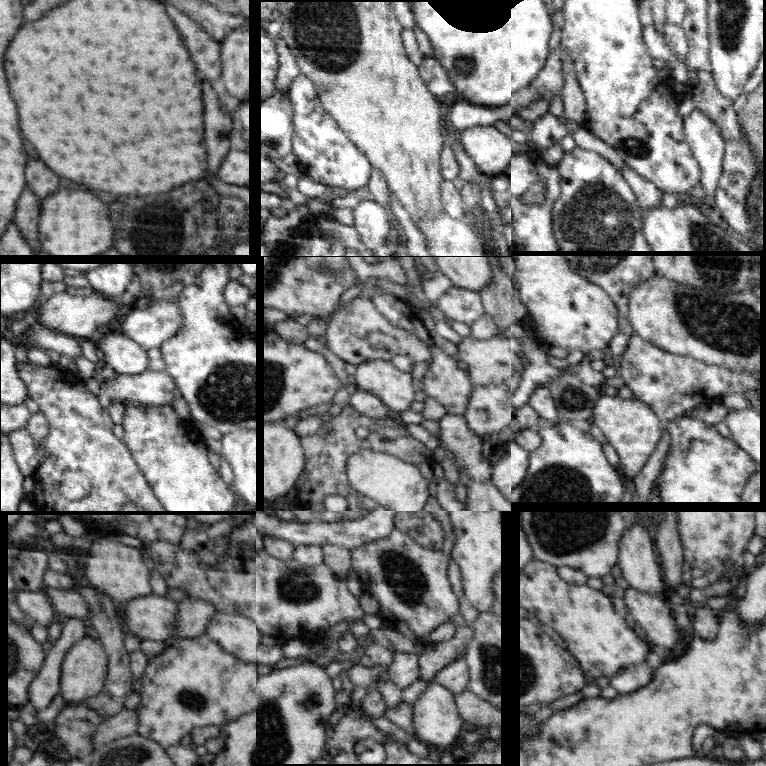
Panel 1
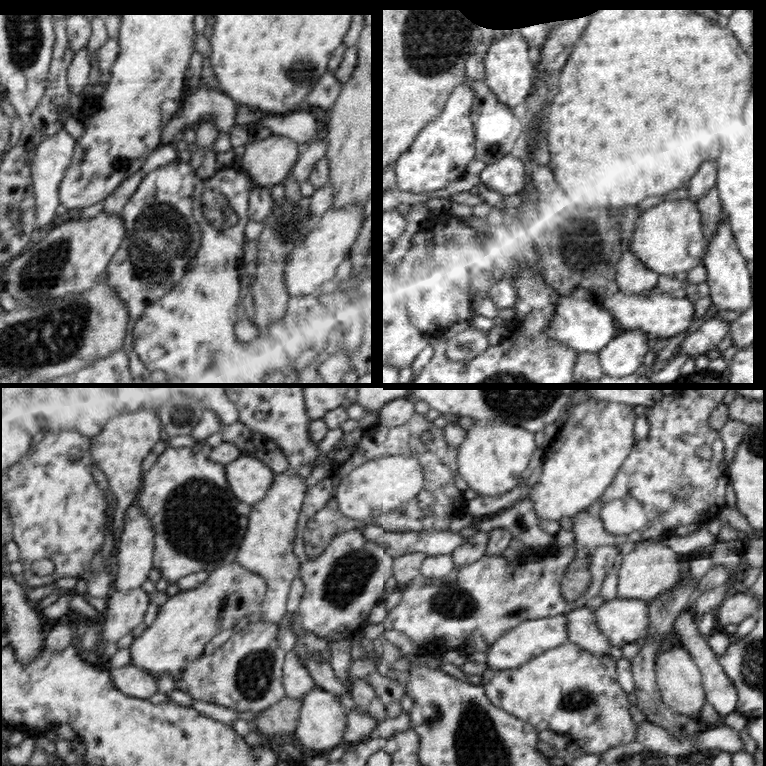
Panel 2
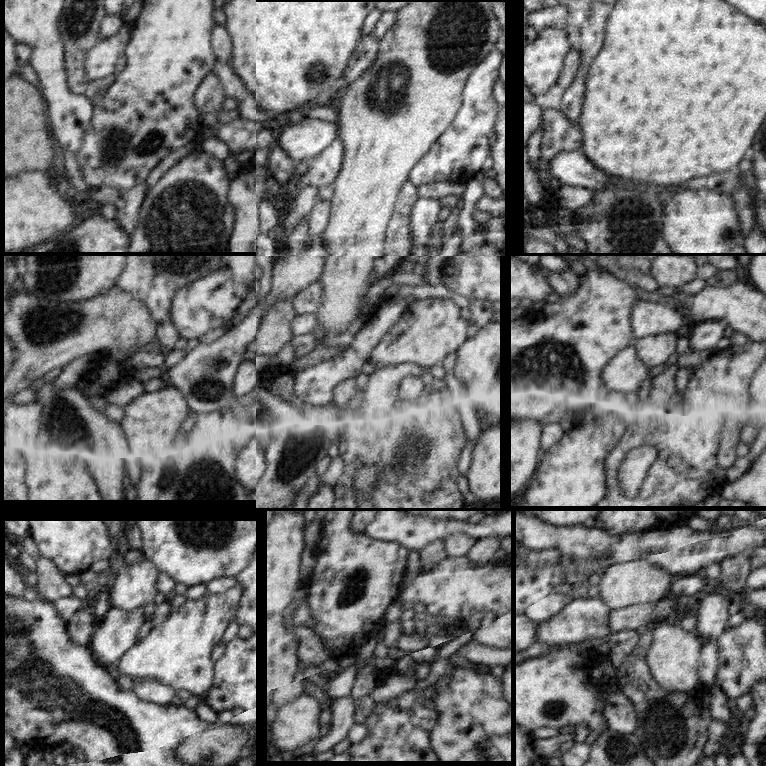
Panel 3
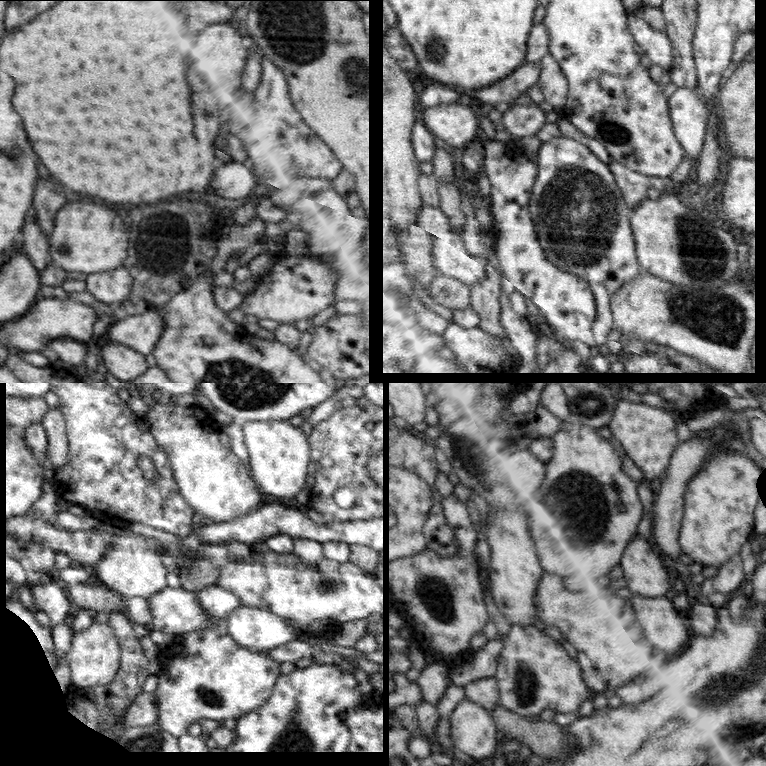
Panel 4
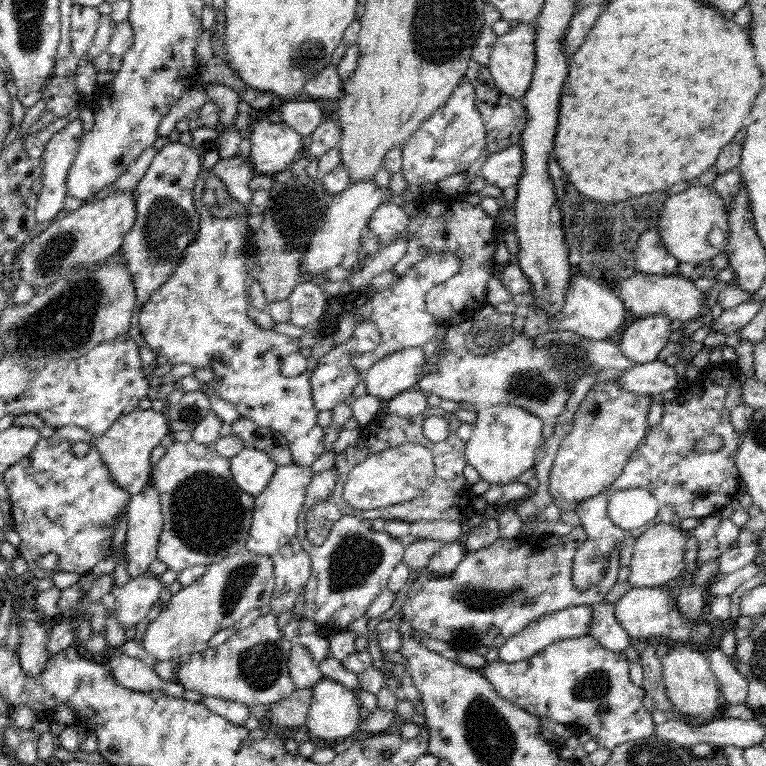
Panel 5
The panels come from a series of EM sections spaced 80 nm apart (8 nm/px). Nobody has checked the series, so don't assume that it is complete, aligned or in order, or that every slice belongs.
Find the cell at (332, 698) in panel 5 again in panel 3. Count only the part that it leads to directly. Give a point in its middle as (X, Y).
(297, 723)

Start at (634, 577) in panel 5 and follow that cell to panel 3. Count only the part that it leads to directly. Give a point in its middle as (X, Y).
(637, 582)

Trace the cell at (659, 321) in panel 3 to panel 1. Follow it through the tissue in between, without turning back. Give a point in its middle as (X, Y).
(150, 326)

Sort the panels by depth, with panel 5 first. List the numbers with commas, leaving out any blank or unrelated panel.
5, 2, 1, 4, 3

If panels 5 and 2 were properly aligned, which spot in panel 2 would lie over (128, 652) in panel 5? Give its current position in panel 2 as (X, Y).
(123, 659)

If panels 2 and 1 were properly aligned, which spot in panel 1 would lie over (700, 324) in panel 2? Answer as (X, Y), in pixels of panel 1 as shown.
(45, 320)

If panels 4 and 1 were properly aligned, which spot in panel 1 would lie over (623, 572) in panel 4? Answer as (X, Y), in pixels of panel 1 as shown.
(622, 574)

